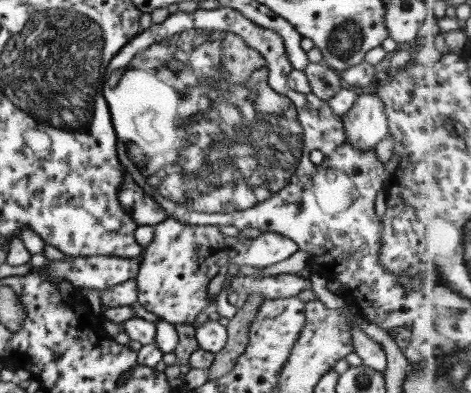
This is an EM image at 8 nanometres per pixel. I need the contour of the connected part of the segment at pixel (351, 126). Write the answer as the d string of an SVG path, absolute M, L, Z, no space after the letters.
M373 90L357 91L355 104L340 119L348 145L359 152L373 150L388 133L382 102Z

